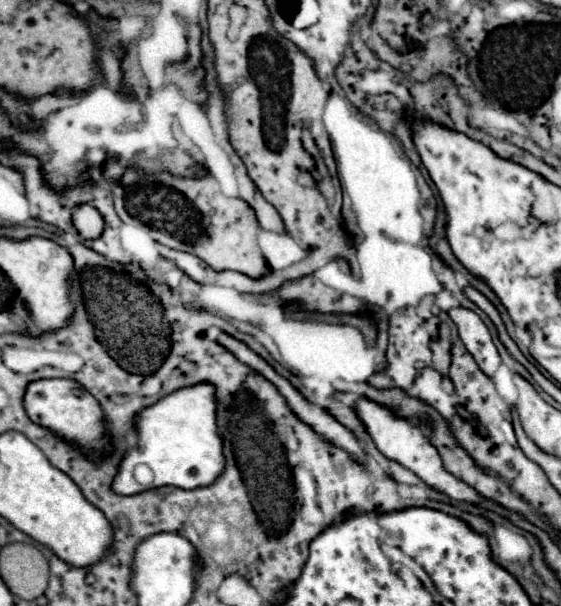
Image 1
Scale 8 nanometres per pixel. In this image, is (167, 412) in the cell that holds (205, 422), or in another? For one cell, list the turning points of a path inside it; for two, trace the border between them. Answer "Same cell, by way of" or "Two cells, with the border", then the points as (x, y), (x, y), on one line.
Same cell, by way of (187, 413)

